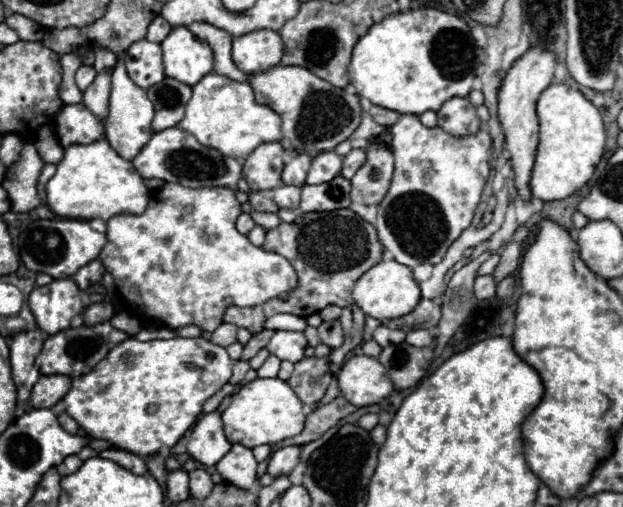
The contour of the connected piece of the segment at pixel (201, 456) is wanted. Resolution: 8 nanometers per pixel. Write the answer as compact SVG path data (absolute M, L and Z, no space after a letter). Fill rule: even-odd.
M202 414L190 434L188 454L204 466L216 466L230 448L232 444L226 440L222 428L222 414Z

